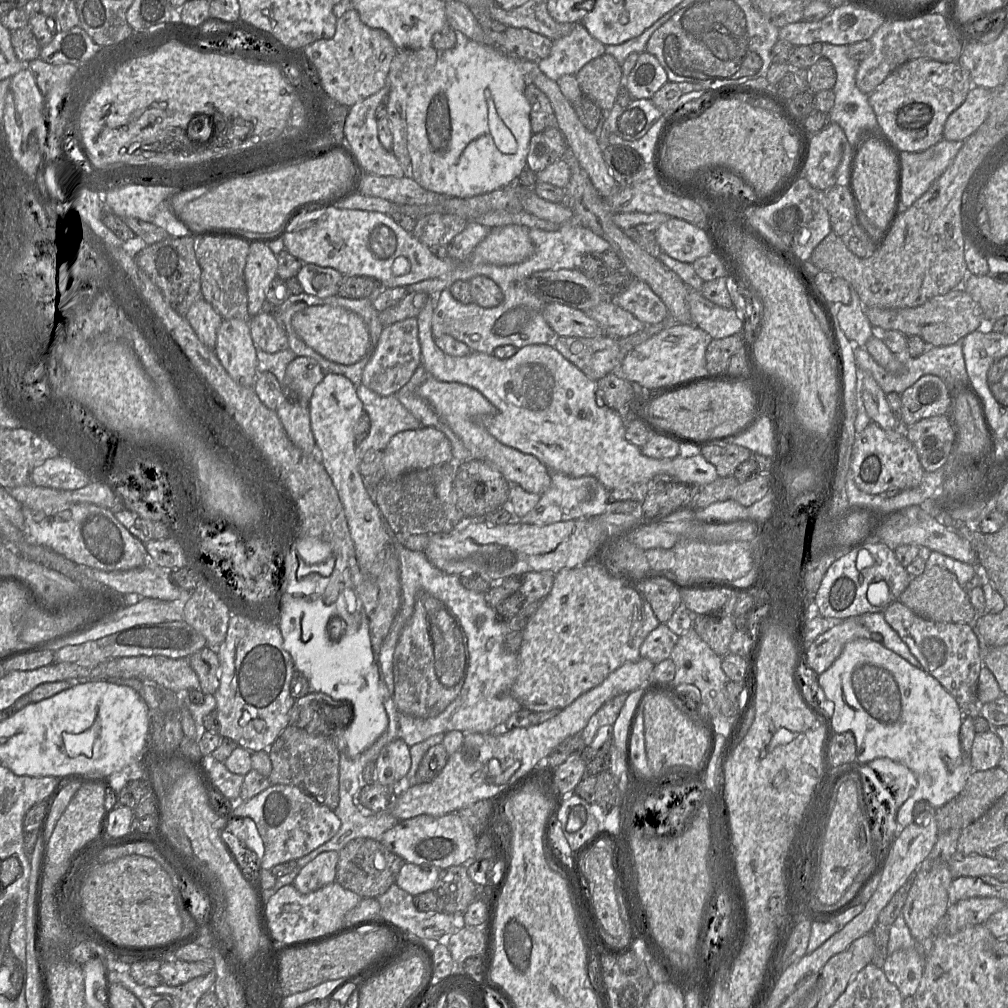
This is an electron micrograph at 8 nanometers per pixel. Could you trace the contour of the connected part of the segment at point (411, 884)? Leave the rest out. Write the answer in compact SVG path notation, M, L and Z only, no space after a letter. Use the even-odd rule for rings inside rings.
M404 863L395 884L412 896L433 890L442 869L432 865Z

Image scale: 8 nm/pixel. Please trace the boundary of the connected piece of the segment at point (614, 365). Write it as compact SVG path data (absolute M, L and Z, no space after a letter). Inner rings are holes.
M607 335L594 338L556 336L548 344L594 381L617 372L625 357L619 349L618 338Z

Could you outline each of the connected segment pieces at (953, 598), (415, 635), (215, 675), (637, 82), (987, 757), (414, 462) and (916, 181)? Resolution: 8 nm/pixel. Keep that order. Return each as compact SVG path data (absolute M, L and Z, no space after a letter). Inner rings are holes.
M926 566L921 575L911 577L898 601L916 614L936 622L972 625L978 617L966 589L959 584L955 574L940 566Z
M421 594L394 651L393 699L398 711L415 718L438 716L459 695L469 664L468 638L459 618L438 598Z
M206 646L188 659L198 676L200 690L205 695L214 695L220 684L220 662L217 649Z
M644 51L639 54L635 66L624 78L623 86L634 99L652 99L667 82L667 73L657 58Z
M995 731L976 733L969 752L973 772L998 767L1001 751L1002 742Z
M422 426L399 432L391 438L383 450L382 468L386 480L396 480L407 472L426 469L452 459L453 449L447 436L434 427Z
M944 138L922 152L902 152L902 211L909 208L951 164L964 141Z

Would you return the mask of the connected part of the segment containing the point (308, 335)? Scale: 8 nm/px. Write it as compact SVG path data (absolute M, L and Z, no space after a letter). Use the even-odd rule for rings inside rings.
M312 305L296 312L291 320L296 334L324 358L342 365L351 365L371 350L371 340L363 319L355 312L340 306Z

